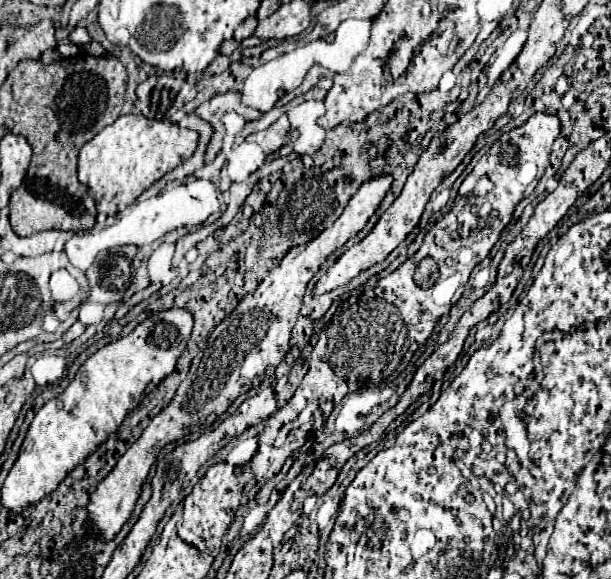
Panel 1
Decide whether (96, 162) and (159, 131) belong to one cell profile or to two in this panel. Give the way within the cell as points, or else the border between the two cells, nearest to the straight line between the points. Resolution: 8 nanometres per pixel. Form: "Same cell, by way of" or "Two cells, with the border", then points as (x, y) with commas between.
Same cell, by way of (136, 155)

